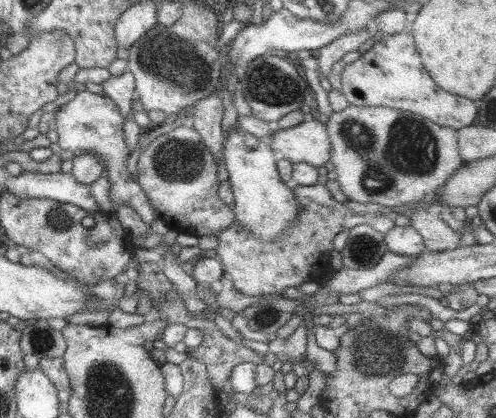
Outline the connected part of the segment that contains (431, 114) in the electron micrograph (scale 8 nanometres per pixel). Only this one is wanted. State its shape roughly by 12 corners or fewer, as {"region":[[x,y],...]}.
{"region":[[409,30],[341,73],[350,105],[414,112],[458,131],[475,101],[439,88]]}

